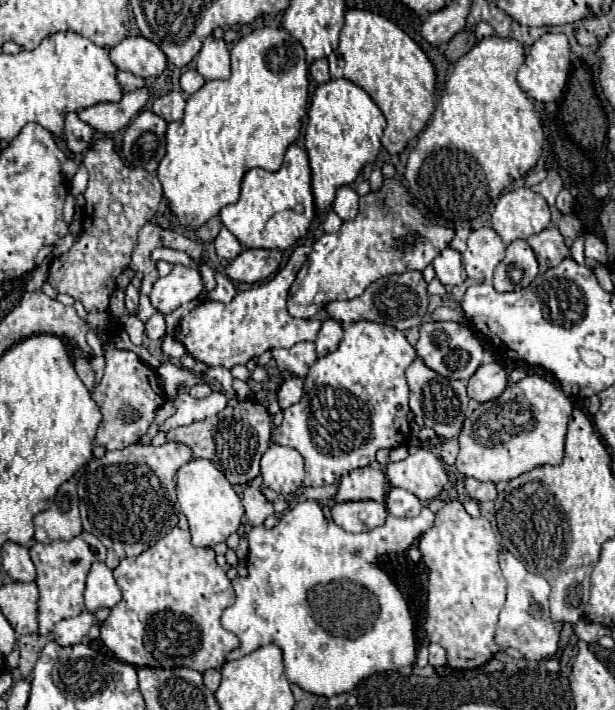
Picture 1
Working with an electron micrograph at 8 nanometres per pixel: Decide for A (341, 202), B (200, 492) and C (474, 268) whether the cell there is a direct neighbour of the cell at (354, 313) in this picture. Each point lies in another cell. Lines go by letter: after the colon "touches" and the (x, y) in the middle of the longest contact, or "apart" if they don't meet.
A: apart
B: apart
C: apart

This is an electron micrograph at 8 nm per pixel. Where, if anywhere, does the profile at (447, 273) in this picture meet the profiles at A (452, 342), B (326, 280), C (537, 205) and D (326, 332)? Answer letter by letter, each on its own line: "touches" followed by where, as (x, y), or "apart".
A: apart
B: touches (438, 253)
C: apart
D: apart

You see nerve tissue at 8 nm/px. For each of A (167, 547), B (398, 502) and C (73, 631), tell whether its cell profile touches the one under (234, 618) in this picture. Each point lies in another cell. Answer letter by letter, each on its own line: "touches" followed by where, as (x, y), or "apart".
A: touches (227, 628)
B: touches (408, 517)
C: apart

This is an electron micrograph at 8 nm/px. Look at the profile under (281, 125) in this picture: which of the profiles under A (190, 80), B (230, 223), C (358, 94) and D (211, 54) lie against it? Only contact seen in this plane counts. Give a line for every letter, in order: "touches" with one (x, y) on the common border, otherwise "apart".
A: touches (197, 90)
B: touches (251, 168)
C: touches (308, 105)
D: touches (229, 69)

